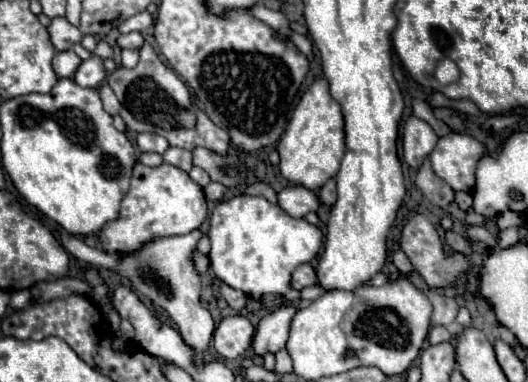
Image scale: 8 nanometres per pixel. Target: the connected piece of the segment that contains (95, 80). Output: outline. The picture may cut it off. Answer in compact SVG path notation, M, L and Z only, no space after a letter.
M96 56L84 60L72 76L72 80L82 88L98 88L104 82L104 78L106 78L106 72L102 66L102 58L96 58Z

